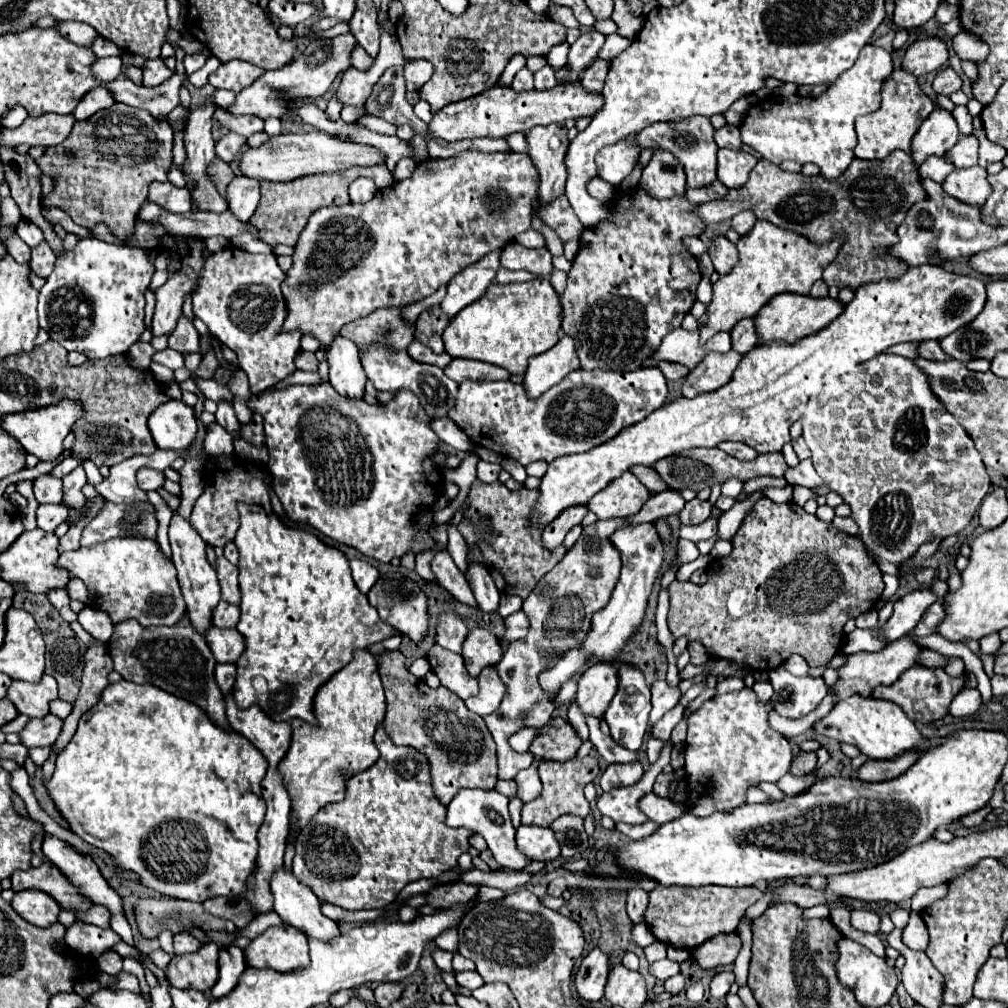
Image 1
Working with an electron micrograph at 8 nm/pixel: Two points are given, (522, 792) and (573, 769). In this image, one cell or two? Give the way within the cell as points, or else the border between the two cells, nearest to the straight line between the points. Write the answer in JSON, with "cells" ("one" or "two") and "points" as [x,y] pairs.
{"cells":"two","points":[[524,803],[533,801],[533,799],[536,799],[541,794],[542,783],[540,777],[538,776],[538,766],[541,764],[542,760]]}

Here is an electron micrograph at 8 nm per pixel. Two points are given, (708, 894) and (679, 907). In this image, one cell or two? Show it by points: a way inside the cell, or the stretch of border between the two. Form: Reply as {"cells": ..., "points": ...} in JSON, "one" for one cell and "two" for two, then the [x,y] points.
{"cells":"one","points":[[698,900]]}

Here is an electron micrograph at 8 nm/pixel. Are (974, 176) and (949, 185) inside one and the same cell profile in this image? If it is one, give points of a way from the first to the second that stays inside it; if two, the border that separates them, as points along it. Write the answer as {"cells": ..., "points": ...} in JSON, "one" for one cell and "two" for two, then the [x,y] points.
{"cells":"one","points":[[952,181]]}

